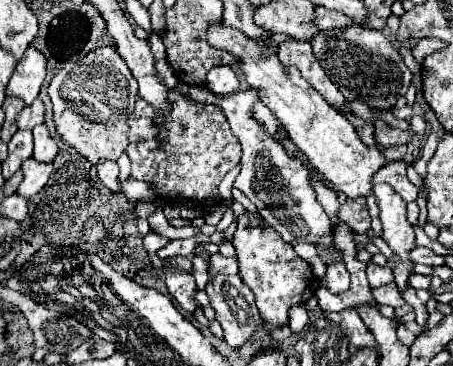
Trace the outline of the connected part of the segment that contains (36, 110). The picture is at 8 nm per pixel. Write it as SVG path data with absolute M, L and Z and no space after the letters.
M34 100L32 106L26 106L20 114L18 114L18 128L20 130L32 130L34 126L44 122L44 104L42 100Z

